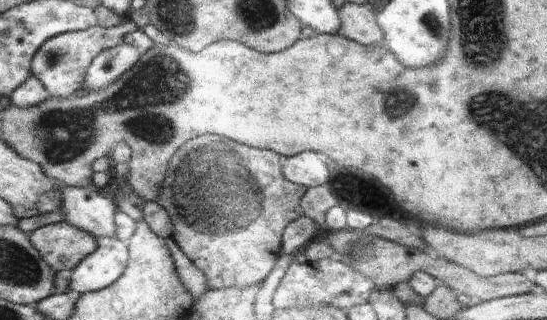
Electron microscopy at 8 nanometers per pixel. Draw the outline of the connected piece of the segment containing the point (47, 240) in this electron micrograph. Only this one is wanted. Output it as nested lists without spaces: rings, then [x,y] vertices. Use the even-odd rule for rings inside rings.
[[[63,220],[33,231],[31,242],[54,272],[70,272],[85,256],[93,253],[96,239]]]

